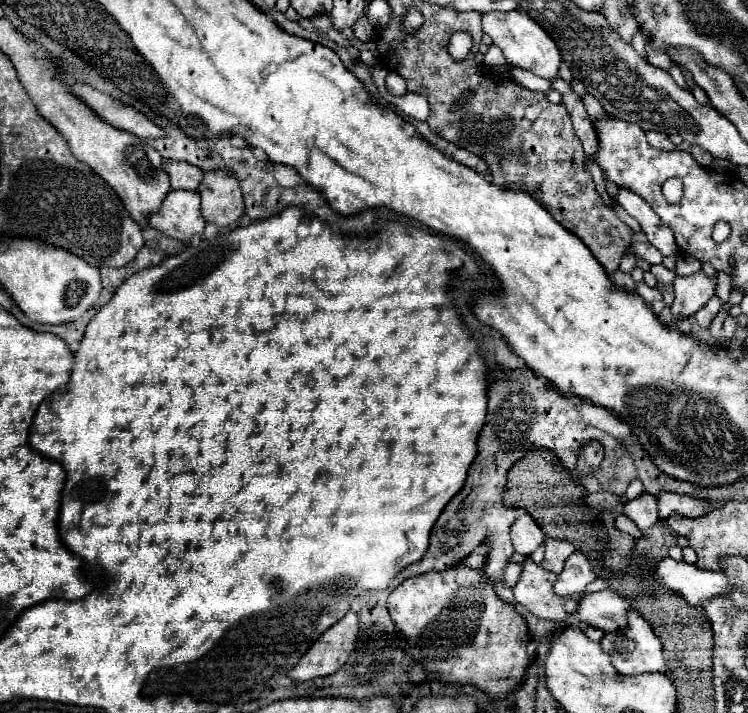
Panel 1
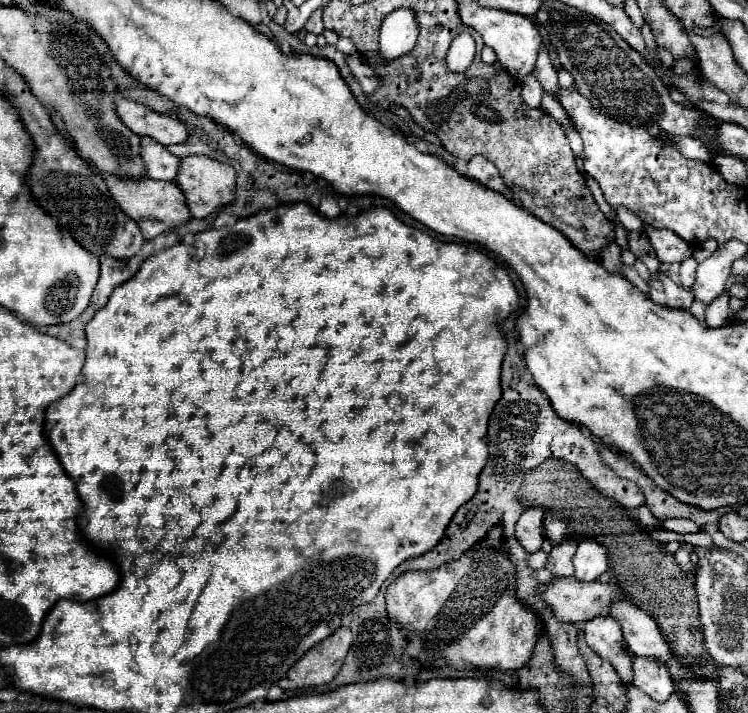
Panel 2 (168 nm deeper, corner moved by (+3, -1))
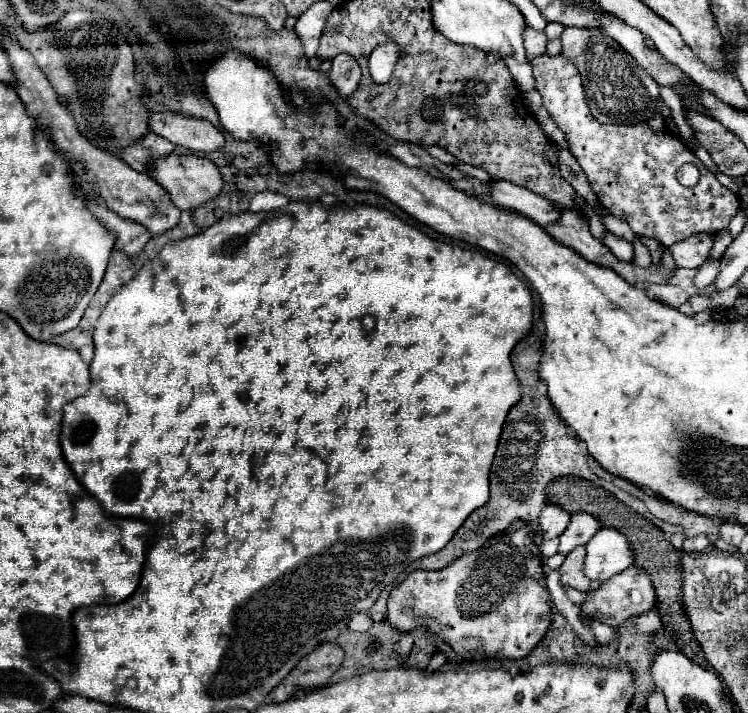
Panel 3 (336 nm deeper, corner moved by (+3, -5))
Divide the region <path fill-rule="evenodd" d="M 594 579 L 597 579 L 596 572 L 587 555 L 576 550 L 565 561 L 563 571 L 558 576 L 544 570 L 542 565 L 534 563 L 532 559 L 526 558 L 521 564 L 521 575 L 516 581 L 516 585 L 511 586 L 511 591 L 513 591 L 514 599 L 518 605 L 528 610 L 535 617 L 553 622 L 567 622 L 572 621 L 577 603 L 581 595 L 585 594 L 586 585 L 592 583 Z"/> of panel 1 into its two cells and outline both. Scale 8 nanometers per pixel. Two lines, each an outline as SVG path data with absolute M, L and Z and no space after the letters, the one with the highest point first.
M576 550L570 558L565 561L563 571L559 573L553 585L556 596L570 597L585 594L586 585L597 579L593 565L586 554Z
M526 558L521 564L521 575L516 581L516 585L511 586L511 591L513 591L514 599L516 599L518 605L528 610L535 617L553 622L572 621L581 596L556 596L555 592L553 592L553 585L556 579L556 574L544 570L542 565L534 563L530 558Z

